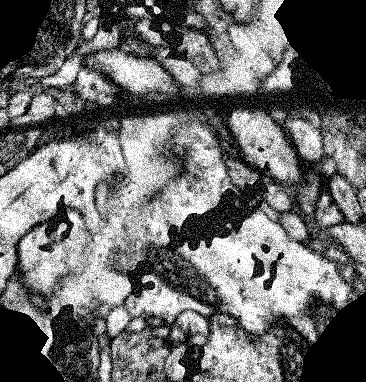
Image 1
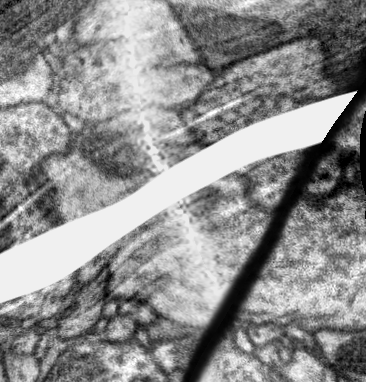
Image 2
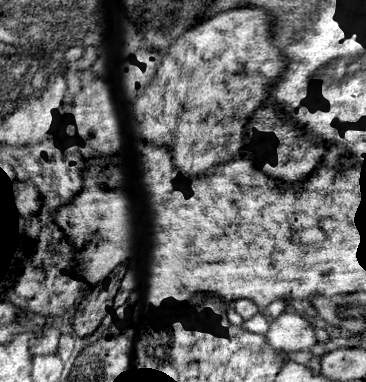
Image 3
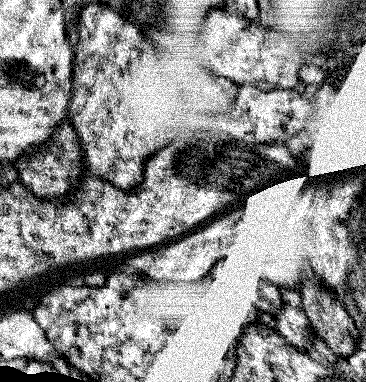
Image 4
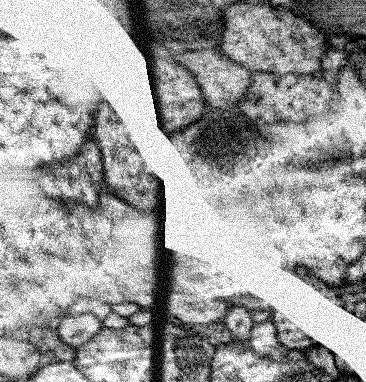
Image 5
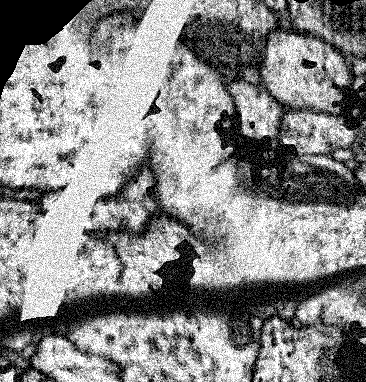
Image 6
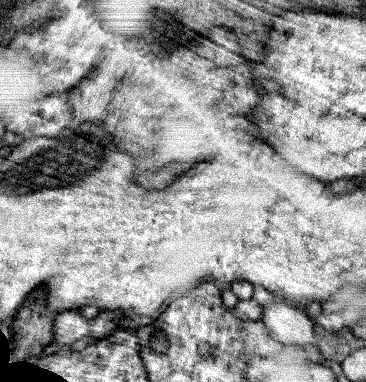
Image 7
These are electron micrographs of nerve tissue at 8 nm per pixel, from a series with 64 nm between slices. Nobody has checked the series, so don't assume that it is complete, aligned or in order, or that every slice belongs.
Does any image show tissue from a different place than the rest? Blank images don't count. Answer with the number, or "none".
1

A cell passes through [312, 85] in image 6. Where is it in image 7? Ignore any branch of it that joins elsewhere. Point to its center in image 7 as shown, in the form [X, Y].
[53, 56]

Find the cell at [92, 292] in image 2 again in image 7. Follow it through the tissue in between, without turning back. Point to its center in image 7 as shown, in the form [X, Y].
[29, 335]

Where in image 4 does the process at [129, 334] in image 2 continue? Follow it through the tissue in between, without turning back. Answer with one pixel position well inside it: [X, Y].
[293, 329]

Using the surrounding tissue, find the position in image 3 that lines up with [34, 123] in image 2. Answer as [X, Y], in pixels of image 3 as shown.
[56, 164]

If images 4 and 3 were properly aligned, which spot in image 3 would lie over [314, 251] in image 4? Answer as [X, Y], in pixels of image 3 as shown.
[100, 271]

